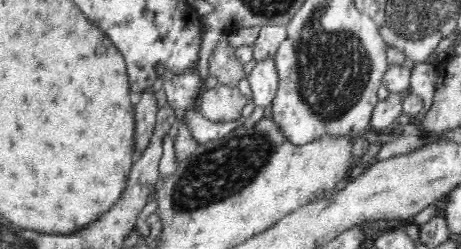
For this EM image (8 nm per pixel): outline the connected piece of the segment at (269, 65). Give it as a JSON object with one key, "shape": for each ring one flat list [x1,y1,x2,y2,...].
{"shape":[[266,57,258,61,246,76,251,87,249,98,255,103,257,114,273,102,279,87,278,71,274,57]]}

